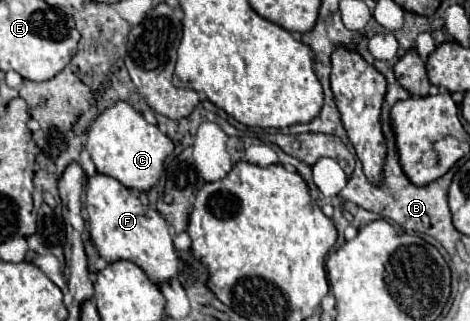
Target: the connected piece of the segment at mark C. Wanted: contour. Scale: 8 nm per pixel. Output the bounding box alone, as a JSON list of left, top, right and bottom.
[85,101,173,191]

